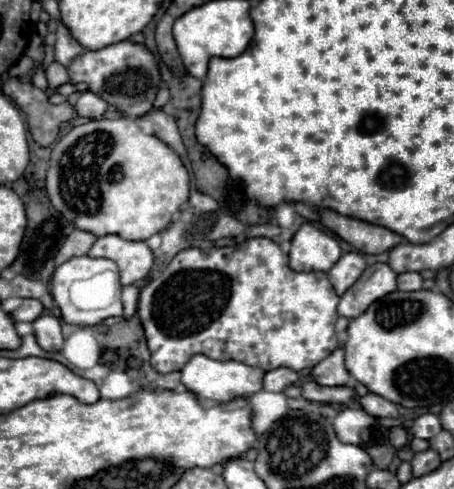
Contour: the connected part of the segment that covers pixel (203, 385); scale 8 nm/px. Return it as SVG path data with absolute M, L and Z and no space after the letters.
M194 355L182 369L182 383L198 399L208 399L214 403L228 403L232 399L248 399L262 389L264 371L260 367L250 367L238 361L214 361L206 355Z

